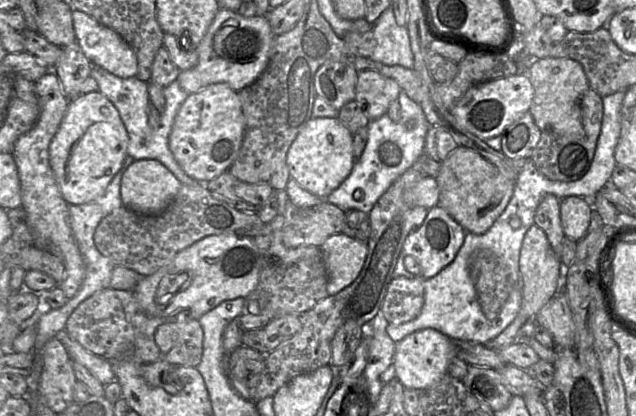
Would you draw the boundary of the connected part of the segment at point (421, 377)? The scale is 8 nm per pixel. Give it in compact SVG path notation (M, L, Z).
M433 328L415 331L395 343L393 367L396 379L405 388L424 390L438 383L448 374L448 365L454 356L453 340L446 335Z

